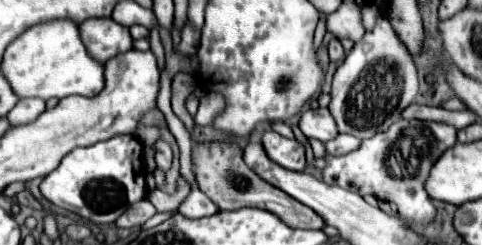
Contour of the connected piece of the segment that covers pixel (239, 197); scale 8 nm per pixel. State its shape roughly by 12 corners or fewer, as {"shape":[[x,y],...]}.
{"shape":[[236,141],[194,143],[200,189],[220,209],[258,207],[322,229],[306,205],[260,179]]}

